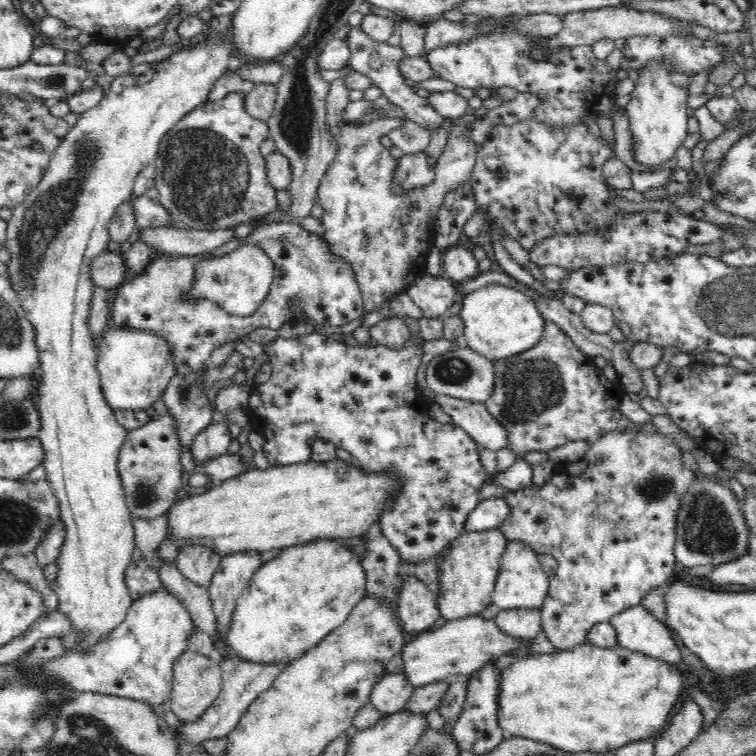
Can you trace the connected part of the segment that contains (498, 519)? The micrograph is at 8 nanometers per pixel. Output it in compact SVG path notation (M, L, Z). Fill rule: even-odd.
M504 497L482 498L469 514L465 525L468 531L484 531L499 528L508 518L509 506Z

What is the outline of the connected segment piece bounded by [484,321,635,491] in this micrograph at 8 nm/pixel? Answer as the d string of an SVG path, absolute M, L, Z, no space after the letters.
M545 321L544 323L544 332L543 337L539 340L539 343L532 348L529 348L526 352L520 352L520 354L516 354L514 356L508 356L508 358L502 358L493 361L494 363L494 372L495 372L495 388L493 390L492 396L486 400L484 403L488 408L488 411L496 418L496 421L499 421L500 424L504 426L504 429L508 431L508 448L513 451L518 460L516 460L516 464L512 466L512 468L508 468L508 471L504 471L501 473L496 472L496 484L502 485L505 490L508 491L517 491L522 488L533 486L532 484L532 466L524 460L524 456L528 454L528 452L547 452L550 450L554 450L558 447L564 446L566 442L574 442L574 440L585 440L589 446L592 446L598 438L602 437L604 434L608 432L627 432L632 429L635 430L634 424L628 420L628 418L624 418L622 416L622 412L620 412L620 406L623 397L625 396L624 388L617 382L613 382L606 378L604 373L602 373L602 369L594 363L593 357L586 356L575 344L574 341L566 334L566 331L562 330L554 321Z

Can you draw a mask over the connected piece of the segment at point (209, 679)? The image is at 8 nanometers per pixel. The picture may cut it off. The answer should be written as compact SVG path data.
M186 649L174 663L173 687L170 696L171 710L182 723L201 718L204 711L216 700L222 686L221 664L214 656L202 656Z

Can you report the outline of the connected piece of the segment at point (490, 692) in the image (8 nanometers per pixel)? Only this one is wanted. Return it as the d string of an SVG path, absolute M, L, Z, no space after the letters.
M487 663L481 670L470 674L464 708L459 719L452 725L451 732L461 751L468 750L474 754L483 755L496 748L506 738L497 717L502 672L493 668L494 663Z

